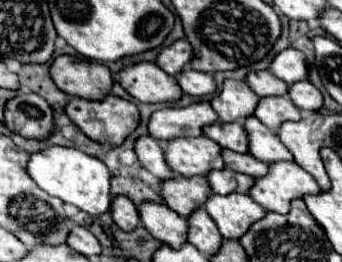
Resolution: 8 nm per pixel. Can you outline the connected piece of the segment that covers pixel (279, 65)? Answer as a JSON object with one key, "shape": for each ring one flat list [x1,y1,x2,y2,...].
{"shape":[[287,48,281,54,277,54,277,58,273,60,271,68,269,68,277,78,281,78,287,84,295,84,299,80,309,80,309,72,307,72,307,60,305,54,295,50,295,48]]}

